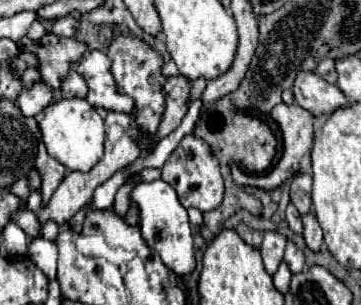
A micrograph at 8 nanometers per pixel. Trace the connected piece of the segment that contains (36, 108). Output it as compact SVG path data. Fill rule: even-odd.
M36 82L32 88L24 90L18 98L18 108L24 116L38 116L52 102L52 92L44 82Z

